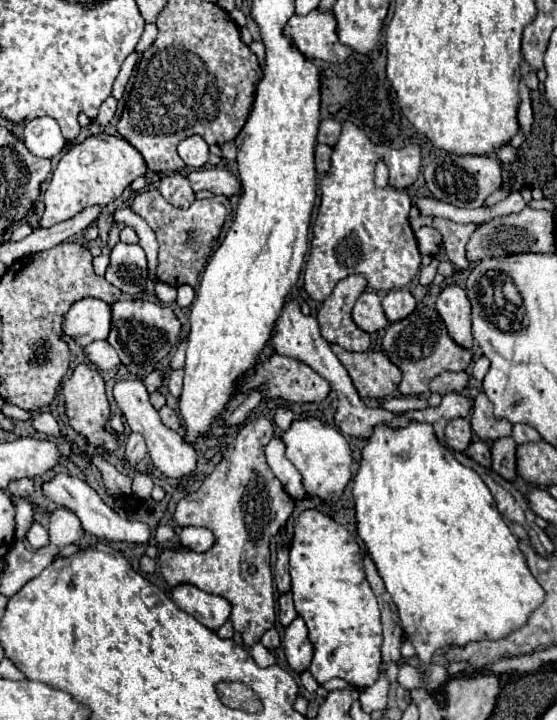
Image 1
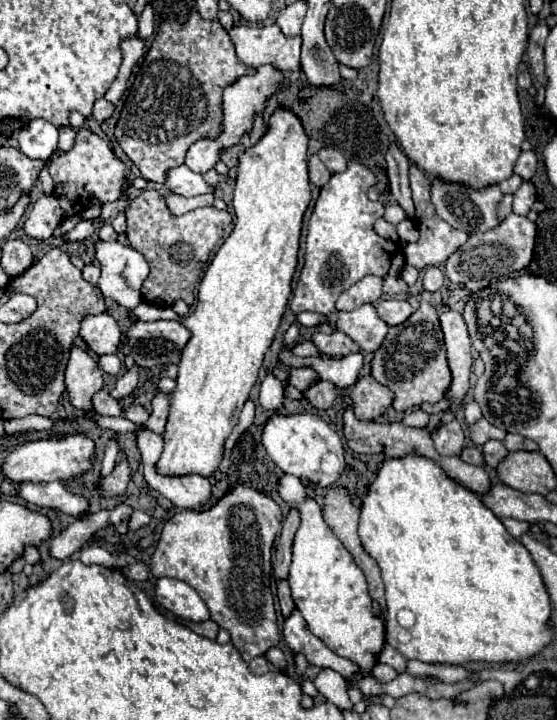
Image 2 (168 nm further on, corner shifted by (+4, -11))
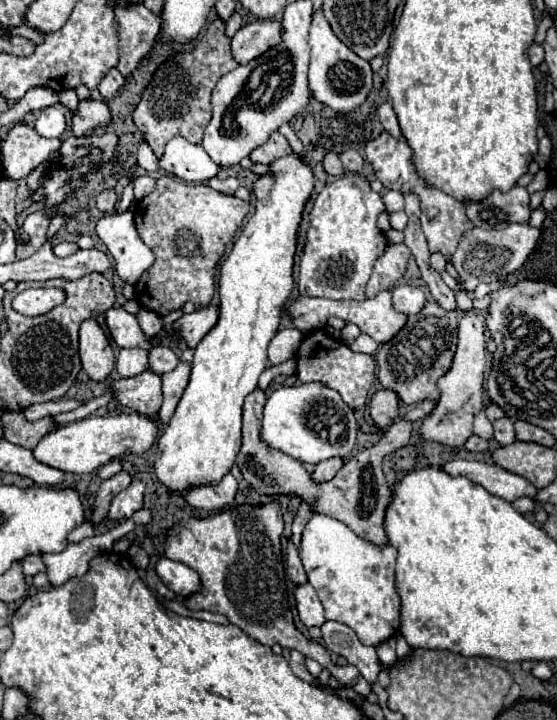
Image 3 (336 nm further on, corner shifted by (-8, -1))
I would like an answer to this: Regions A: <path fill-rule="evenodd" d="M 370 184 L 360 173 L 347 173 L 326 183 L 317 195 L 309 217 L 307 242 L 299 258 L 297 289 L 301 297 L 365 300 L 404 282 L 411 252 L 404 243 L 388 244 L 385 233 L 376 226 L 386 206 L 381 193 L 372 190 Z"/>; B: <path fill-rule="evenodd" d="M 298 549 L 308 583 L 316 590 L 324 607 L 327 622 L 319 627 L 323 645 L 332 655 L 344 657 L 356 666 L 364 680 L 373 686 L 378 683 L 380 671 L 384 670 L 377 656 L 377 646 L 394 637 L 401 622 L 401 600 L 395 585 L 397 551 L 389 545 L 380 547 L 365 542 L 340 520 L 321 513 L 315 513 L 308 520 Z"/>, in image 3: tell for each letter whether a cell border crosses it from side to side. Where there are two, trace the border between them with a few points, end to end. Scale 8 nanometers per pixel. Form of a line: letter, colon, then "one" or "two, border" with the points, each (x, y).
A: two, border (388, 244), (372, 266), (371, 274), (364, 288), (366, 298)
B: two, border (327, 620), (331, 619), (345, 623), (354, 631), (361, 642), (376, 647)

